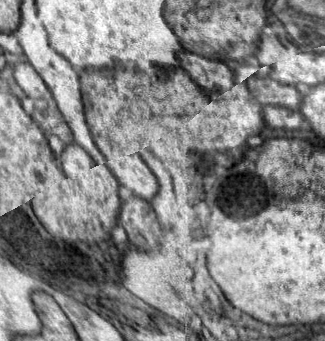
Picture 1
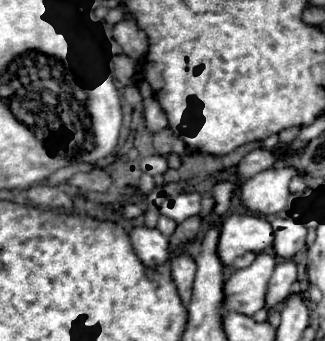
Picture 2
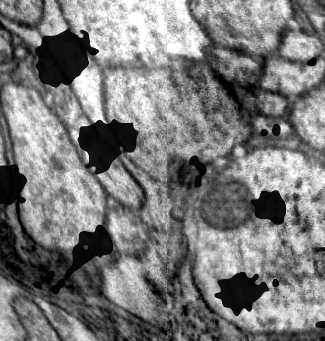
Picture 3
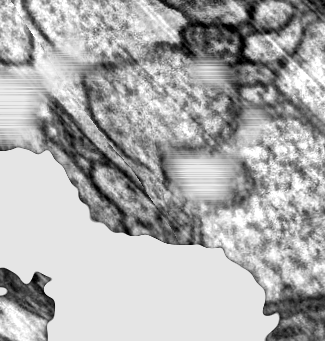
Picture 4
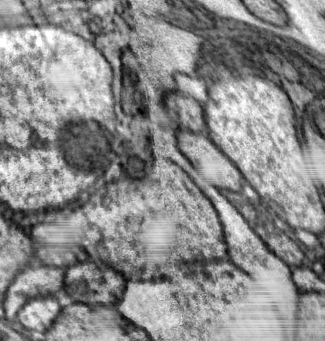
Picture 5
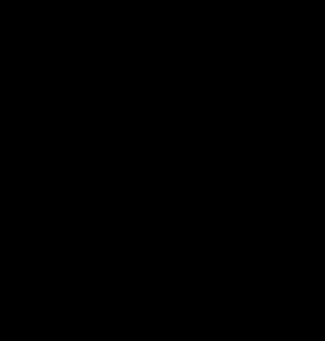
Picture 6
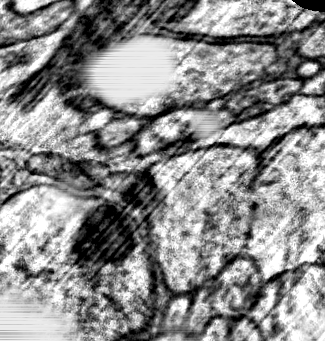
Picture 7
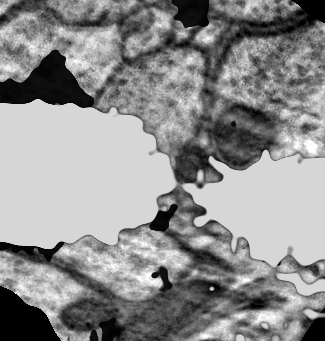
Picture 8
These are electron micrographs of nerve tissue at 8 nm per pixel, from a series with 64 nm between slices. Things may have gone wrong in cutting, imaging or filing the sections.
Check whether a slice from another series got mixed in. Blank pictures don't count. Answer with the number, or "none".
2

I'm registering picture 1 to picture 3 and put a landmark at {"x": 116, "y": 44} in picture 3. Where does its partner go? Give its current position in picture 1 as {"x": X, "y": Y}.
{"x": 98, "y": 52}

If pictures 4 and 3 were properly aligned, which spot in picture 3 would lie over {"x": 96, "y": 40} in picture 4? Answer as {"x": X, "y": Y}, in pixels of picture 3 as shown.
{"x": 126, "y": 44}

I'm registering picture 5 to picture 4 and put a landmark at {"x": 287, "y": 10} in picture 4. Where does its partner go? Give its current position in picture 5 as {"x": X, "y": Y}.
{"x": 26, "y": 317}

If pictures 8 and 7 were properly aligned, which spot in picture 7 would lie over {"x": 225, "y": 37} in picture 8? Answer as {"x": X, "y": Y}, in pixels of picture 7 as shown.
{"x": 159, "y": 318}

